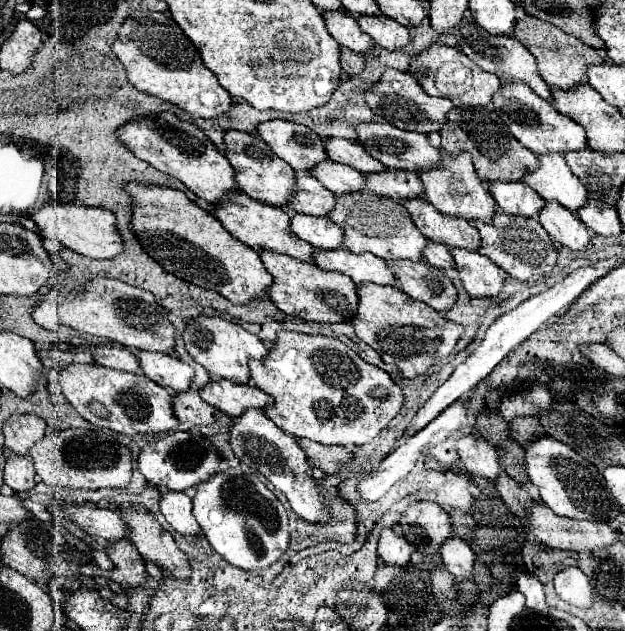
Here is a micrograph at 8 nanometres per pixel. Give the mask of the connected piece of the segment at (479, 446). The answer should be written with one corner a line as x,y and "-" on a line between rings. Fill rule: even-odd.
463,436
457,440
461,466
473,476
497,482
501,476
501,464
495,448
479,436

